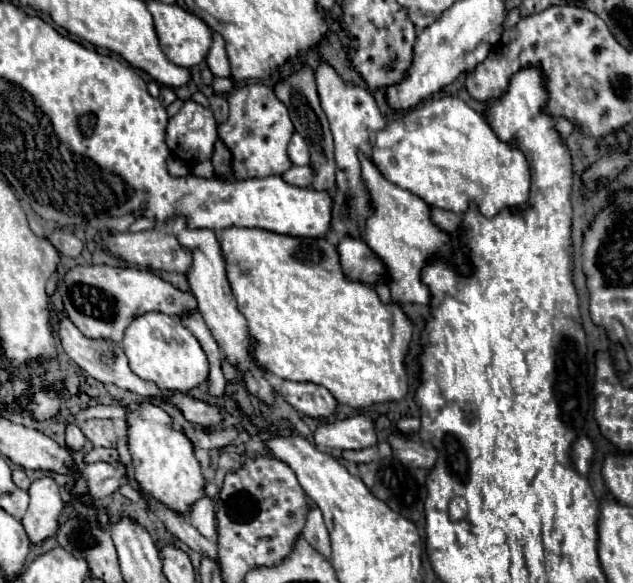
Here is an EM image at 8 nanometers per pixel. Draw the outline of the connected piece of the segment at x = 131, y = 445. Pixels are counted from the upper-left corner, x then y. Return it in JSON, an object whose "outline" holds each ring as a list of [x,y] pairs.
{"outline":[[[150,402],[138,404],[128,416],[128,450],[134,460],[134,476],[140,488],[180,514],[188,514],[192,502],[204,496],[204,478],[190,440],[174,428],[172,418]]]}

